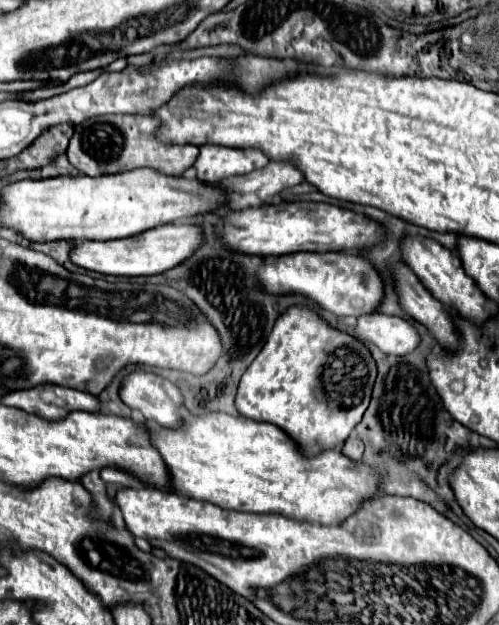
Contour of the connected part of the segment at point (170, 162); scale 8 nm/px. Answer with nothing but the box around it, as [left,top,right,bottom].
[66,115,198,177]

